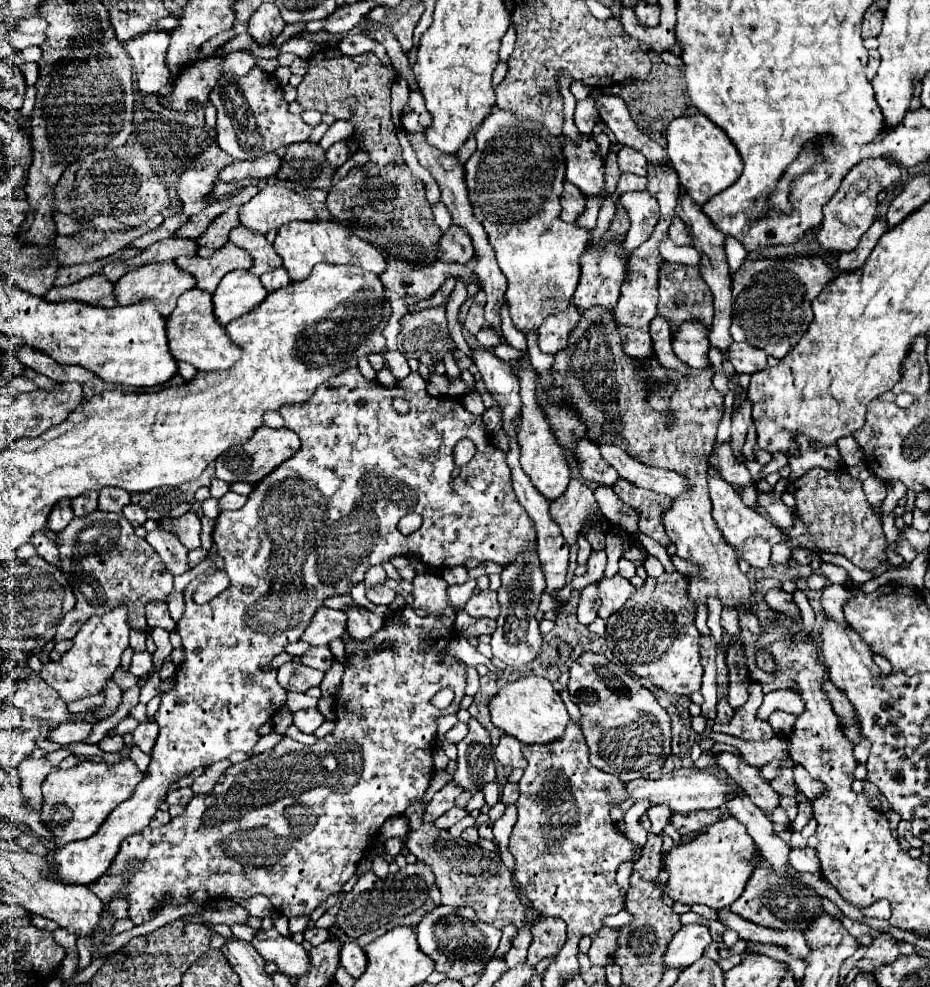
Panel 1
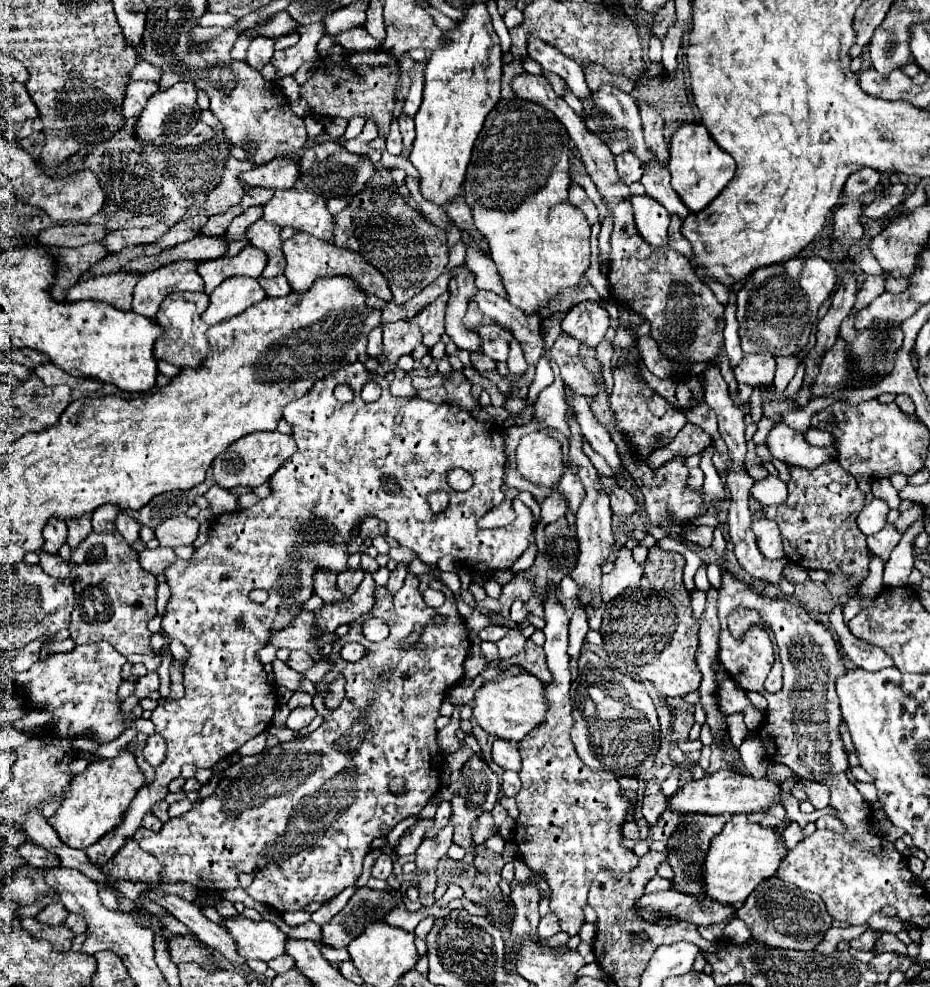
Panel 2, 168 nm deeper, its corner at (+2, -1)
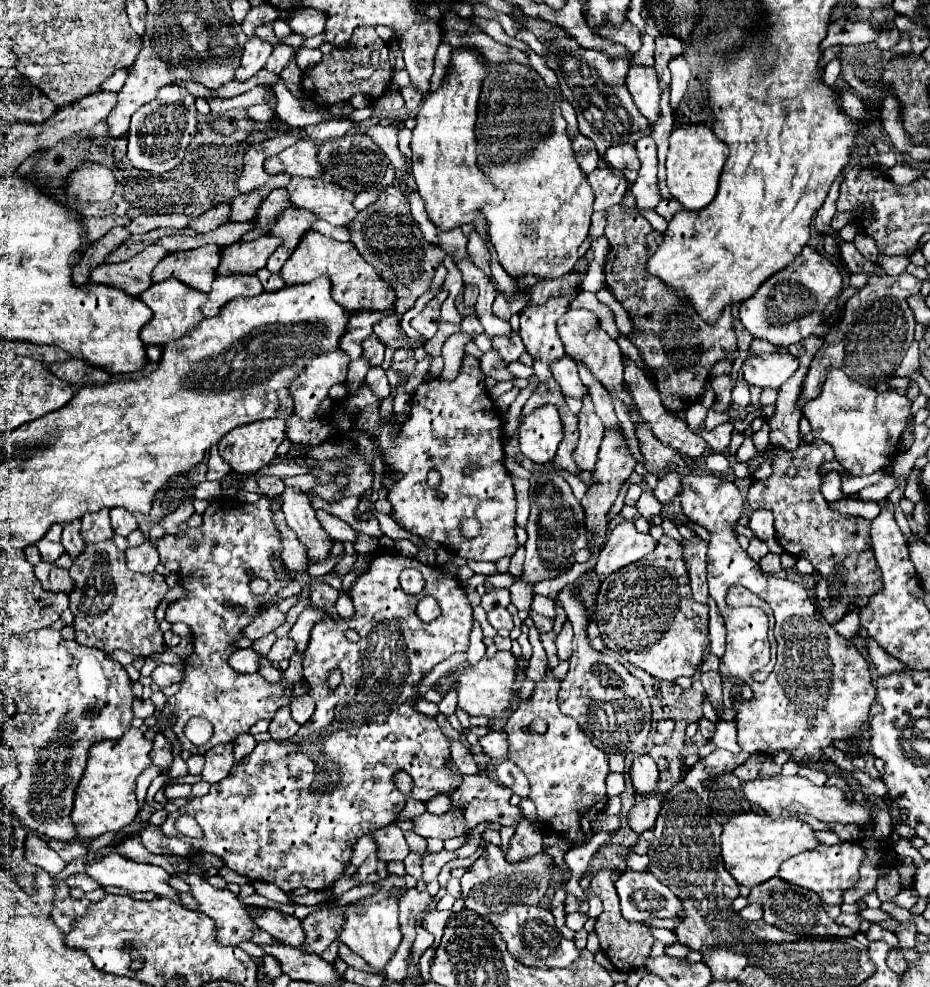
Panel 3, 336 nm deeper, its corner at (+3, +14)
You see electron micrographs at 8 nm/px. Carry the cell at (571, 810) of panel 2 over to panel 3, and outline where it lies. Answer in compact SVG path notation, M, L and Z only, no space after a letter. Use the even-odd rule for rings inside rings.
M545 668L543 680L535 684L529 700L521 702L517 710L511 712L503 730L509 734L509 760L513 760L525 772L531 784L529 798L537 806L537 818L541 826L569 846L581 846L595 836L589 824L589 816L597 816L607 806L605 778L609 774L609 760L605 752L587 740L575 720L559 710L559 688L561 680L553 676L553 668ZM537 718L543 718L547 722L545 734L531 730L531 724Z

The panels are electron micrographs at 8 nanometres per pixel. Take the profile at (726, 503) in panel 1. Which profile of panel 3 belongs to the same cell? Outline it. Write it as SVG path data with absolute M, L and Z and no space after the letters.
M755 510L749 520L749 528L757 538L773 538L775 526L773 526L773 512L771 510Z

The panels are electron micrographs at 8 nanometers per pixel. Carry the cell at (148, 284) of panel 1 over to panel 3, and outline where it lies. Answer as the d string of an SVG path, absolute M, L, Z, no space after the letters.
M215 244L187 252L171 252L155 266L151 280L161 282L167 278L177 278L195 290L209 292L215 278L215 264L219 264L219 248L215 248Z

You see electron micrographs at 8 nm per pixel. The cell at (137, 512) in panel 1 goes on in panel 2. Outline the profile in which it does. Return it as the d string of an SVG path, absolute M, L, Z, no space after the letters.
M120 513L114 521L116 525L116 531L124 537L124 541L128 541L130 545L138 539L138 533L140 533L140 523L134 521L128 513Z

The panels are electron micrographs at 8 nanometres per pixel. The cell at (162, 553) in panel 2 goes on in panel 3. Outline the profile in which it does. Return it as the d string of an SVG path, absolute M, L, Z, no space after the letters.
M145 542L135 548L127 548L125 554L127 554L127 566L133 572L153 572L155 566L159 564L157 548L151 542Z

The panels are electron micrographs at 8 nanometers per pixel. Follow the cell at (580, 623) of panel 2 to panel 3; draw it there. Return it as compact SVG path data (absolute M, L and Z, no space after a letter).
M565 620L563 630L557 636L557 654L559 654L559 660L571 658L571 652L573 652L571 642L573 642L573 626L571 626L571 620Z

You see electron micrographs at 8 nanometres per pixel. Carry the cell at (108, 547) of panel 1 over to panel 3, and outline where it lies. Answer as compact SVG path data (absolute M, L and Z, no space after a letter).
M113 540L87 544L85 550L73 560L69 574L75 582L69 598L71 612L75 616L75 640L79 644L103 648L107 652L125 650L135 656L149 656L165 650L163 632L155 620L155 608L169 588L165 576L157 572L131 572L125 564L125 552L121 552Z

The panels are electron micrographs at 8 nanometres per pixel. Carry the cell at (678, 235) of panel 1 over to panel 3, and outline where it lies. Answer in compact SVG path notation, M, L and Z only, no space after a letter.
M669 198L669 200L661 200L661 202L659 202L659 208L655 208L655 210L657 210L657 214L661 214L663 218L671 220L671 216L673 216L675 212L683 210L683 204L679 204L679 200L675 200L675 198Z

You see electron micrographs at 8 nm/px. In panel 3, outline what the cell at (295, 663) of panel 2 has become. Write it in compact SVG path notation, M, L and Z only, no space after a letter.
M277 638L273 648L269 650L267 658L279 662L283 658L291 658L293 654L295 654L295 640L291 640L291 638Z

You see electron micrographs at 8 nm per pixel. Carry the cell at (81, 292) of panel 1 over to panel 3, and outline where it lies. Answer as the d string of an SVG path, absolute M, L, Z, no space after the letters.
M147 246L143 252L137 256L119 262L119 264L109 264L99 266L91 272L89 282L95 284L105 284L111 288L119 288L131 296L139 296L143 290L151 286L151 268L165 256L165 248L161 246Z

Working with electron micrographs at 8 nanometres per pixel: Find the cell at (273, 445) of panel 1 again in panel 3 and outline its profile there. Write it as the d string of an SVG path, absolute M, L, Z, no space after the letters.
M261 420L255 424L245 424L227 432L219 440L217 448L221 458L237 474L255 474L261 466L269 464L275 456L275 450L285 440L285 420Z

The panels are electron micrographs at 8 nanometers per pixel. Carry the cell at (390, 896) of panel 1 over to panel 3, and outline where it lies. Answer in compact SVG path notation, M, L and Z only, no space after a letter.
M347 906L313 910L305 920L301 920L301 926L307 936L303 952L321 954L331 942L339 938L345 918L347 918Z

